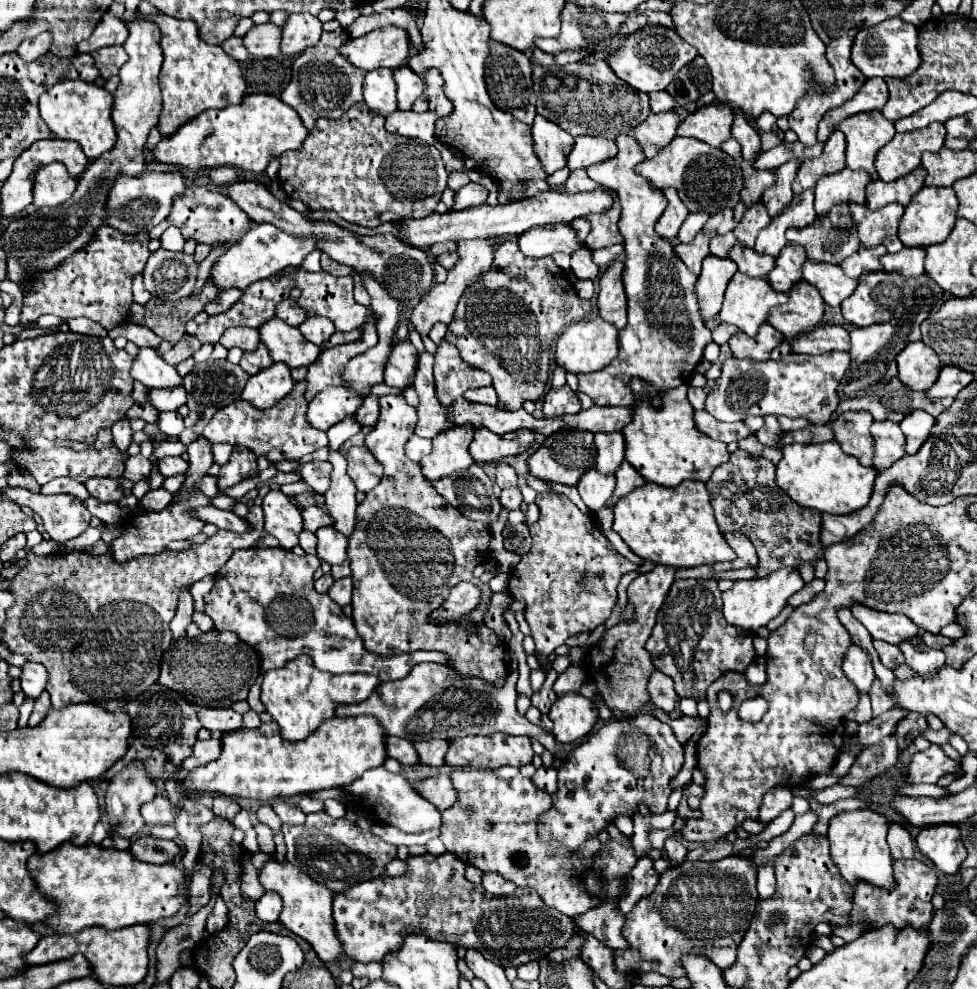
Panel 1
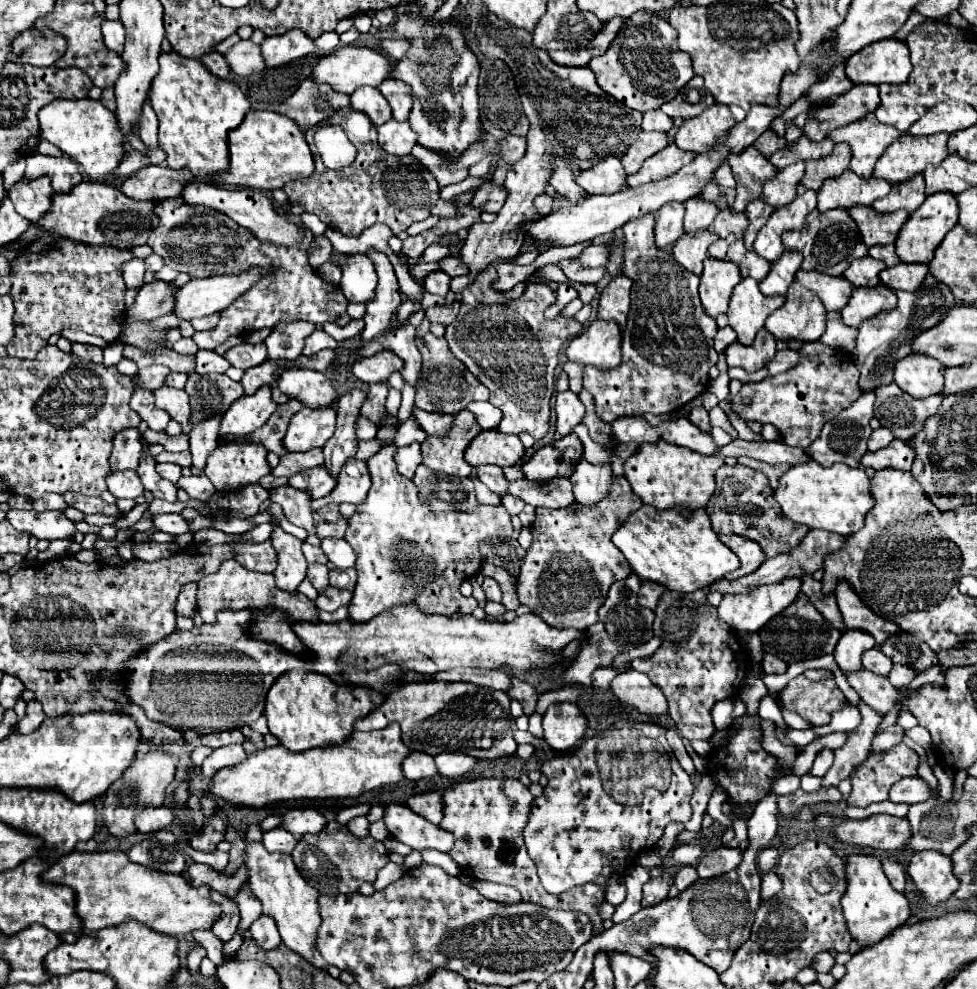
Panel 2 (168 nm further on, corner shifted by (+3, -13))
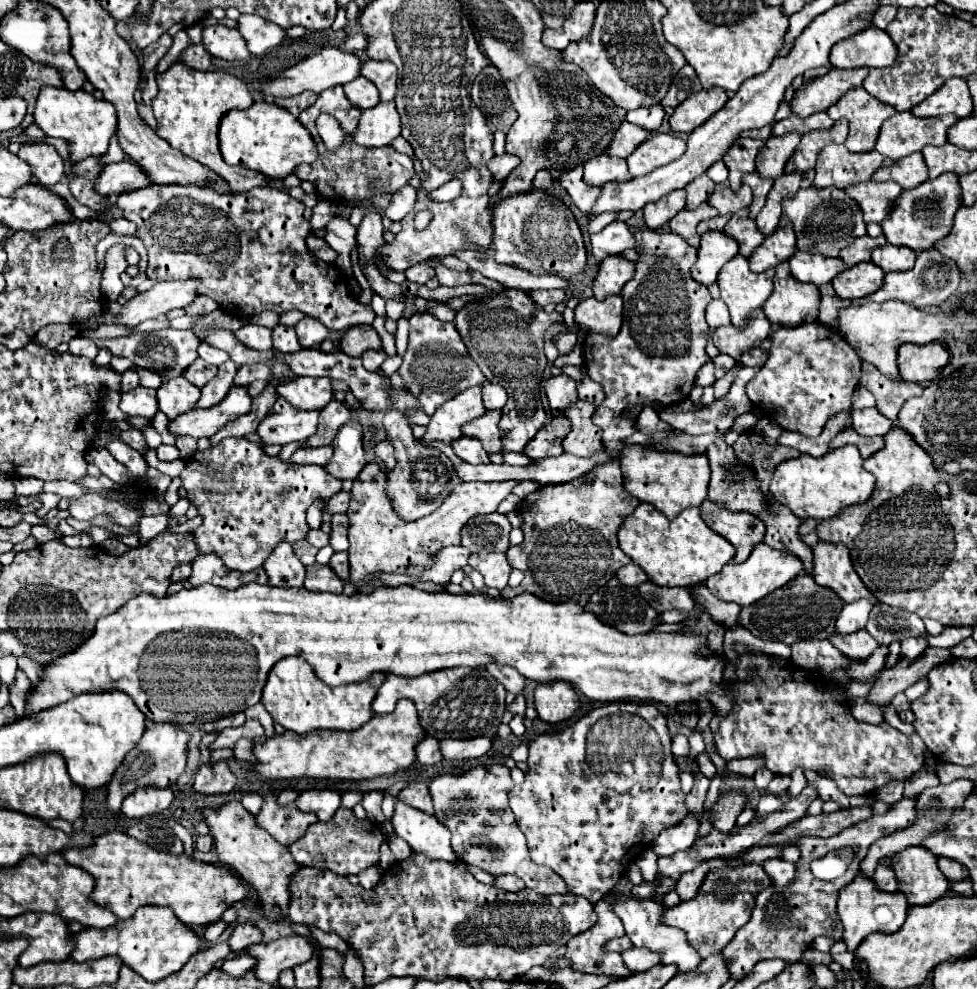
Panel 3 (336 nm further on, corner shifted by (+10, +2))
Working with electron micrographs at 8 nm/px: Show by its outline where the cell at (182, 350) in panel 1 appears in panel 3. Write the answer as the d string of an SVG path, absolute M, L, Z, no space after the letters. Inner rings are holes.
M129 368L123 376L121 376L121 392L127 392L129 388L135 388L139 386L139 376L133 368Z

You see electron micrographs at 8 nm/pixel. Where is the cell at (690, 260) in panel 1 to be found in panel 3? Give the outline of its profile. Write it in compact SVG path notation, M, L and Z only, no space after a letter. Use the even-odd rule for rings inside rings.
M707 202L701 204L699 208L695 210L681 210L677 216L673 216L673 220L669 222L669 228L671 232L683 236L691 246L699 246L699 234L697 234L697 224L701 220L707 220L707 218L713 218L717 216L719 212L715 208L711 208Z

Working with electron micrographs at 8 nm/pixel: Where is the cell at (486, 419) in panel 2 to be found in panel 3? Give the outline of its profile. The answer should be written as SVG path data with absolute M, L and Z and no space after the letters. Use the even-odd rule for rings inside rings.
M485 382L485 386L483 386L483 402L485 402L487 410L503 408L505 402L507 402L505 388L501 388L501 384L489 384L489 382Z

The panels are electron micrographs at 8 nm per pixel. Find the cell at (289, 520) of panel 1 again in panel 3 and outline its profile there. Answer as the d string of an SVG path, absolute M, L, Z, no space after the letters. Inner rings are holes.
M281 542L269 558L263 562L263 568L267 572L267 584L269 586L303 586L305 578L305 566L299 562L299 558L293 552L293 546L287 542Z

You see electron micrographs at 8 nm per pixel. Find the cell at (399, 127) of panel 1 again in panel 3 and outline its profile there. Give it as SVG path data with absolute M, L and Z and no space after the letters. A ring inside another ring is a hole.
M379 102L375 108L363 110L359 126L353 134L355 142L367 148L379 148L391 144L401 134L401 116L395 102Z

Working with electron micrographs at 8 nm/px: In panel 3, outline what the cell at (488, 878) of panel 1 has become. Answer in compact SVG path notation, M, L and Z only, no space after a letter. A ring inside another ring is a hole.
M509 874L507 876L497 876L495 878L495 886L501 888L501 890L505 890L505 892L519 892L519 890L525 888L525 884L523 884L521 878L509 876Z

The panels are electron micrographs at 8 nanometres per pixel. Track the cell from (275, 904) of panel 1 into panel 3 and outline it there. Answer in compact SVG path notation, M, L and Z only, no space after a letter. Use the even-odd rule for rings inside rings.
M237 924L229 936L229 948L231 952L239 954L251 944L257 944L261 940L263 940L263 934L259 928L255 928L253 924Z

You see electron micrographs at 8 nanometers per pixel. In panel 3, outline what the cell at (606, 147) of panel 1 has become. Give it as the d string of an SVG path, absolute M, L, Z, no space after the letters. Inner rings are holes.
M609 154L595 156L583 164L585 182L591 186L603 186L607 182L625 182L631 180L627 162L623 158L613 158Z

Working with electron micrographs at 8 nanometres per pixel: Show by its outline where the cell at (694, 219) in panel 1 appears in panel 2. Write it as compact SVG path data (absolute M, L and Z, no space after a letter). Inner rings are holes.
M688 199L686 201L686 217L684 217L684 231L686 233L698 233L702 229L708 229L712 221L716 219L718 209L714 203L698 201L698 199Z

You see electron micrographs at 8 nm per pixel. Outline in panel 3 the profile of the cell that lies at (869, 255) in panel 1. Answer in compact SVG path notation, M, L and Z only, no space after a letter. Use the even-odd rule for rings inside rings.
M865 234L865 236L853 240L847 248L843 248L839 256L847 266L855 266L859 262L871 260L871 252L879 246L881 246L881 238L871 238L871 236Z

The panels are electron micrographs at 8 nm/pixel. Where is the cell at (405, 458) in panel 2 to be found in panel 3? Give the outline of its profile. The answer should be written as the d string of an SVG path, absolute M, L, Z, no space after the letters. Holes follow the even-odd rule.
M383 440L375 446L375 458L387 468L393 470L395 468L395 458L393 458L393 446L389 440Z

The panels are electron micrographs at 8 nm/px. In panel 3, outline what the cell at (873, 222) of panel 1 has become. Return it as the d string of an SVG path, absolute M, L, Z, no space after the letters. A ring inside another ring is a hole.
M869 180L865 184L849 186L845 188L845 192L861 206L863 218L869 224L869 222L881 222L893 210L893 204L901 194L901 186L893 180L881 184Z

